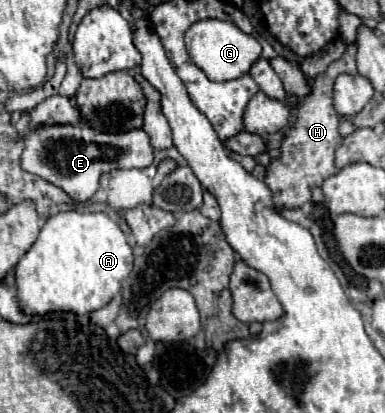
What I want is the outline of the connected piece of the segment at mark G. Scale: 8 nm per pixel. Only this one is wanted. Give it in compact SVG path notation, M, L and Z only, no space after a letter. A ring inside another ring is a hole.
M200 20L186 32L186 48L192 62L214 82L226 82L246 74L260 58L262 46L252 34L244 34L236 24L224 20Z

